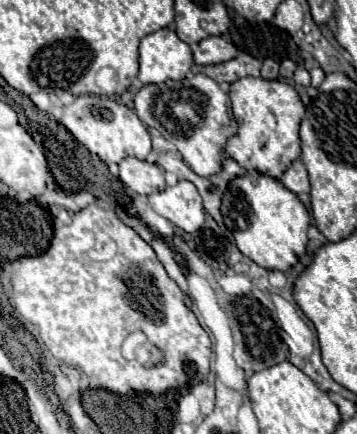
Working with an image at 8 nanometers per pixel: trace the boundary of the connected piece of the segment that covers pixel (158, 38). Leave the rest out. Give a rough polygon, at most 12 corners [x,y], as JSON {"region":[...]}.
{"region":[[173,29],[141,39],[139,81],[181,81],[193,55]]}

